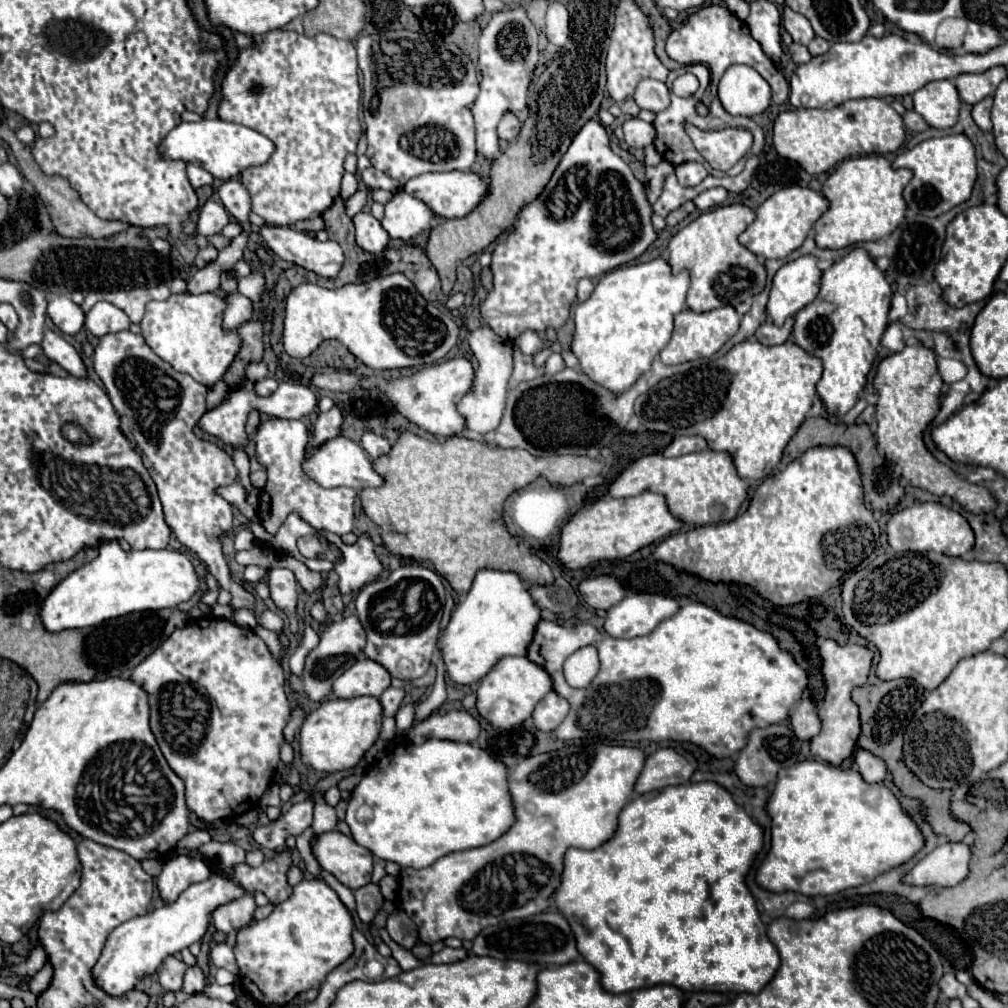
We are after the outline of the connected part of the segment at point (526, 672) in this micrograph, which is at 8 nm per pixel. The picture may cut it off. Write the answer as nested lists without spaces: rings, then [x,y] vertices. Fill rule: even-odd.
[[[506,656],[498,660],[498,664],[480,680],[476,690],[476,710],[496,728],[514,728],[530,718],[534,704],[538,704],[538,700],[542,700],[542,696],[546,696],[546,692],[550,690],[550,676],[546,676],[542,668],[530,664],[530,660],[526,658]]]

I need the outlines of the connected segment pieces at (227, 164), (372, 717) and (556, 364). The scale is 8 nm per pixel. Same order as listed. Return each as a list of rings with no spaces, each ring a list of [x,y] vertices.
[[[202,118],[200,122],[180,122],[176,128],[172,128],[160,142],[158,152],[162,158],[168,160],[182,160],[188,164],[196,164],[208,170],[218,180],[230,180],[250,166],[264,164],[272,156],[274,144],[260,132],[246,128],[242,124],[224,122],[220,118],[216,120]]]
[[[372,696],[360,698],[332,698],[322,702],[312,714],[306,716],[300,728],[300,758],[316,772],[336,772],[354,768],[364,752],[376,742],[382,722],[382,706]]]
[[[554,352],[546,362],[544,362],[544,370],[546,370],[546,374],[554,374],[554,372],[560,372],[562,368],[566,368],[564,366],[564,360],[562,360],[562,356],[560,356],[560,352]]]

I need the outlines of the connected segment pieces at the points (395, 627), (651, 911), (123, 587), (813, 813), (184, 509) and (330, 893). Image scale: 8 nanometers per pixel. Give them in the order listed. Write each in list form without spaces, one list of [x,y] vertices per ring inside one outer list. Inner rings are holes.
[[[404,564],[386,578],[366,584],[356,596],[356,616],[366,630],[366,658],[384,666],[398,680],[410,682],[424,676],[436,650],[440,622],[434,620],[442,618],[442,608],[442,578],[432,568],[420,564]]]
[[[688,782],[680,786],[666,786],[662,790],[654,790],[648,796],[636,796],[630,804],[626,804],[618,816],[618,830],[614,836],[604,842],[596,850],[578,850],[568,848],[564,854],[564,870],[562,884],[552,894],[560,912],[570,912],[567,920],[575,935],[578,952],[584,960],[600,974],[600,986],[606,992],[632,992],[638,988],[650,988],[656,984],[670,984],[680,988],[682,992],[720,992],[720,994],[754,994],[760,992],[770,976],[778,970],[778,950],[770,940],[766,940],[766,926],[760,920],[756,900],[744,884],[744,876],[750,870],[754,856],[762,850],[762,828],[752,822],[752,818],[744,812],[744,808],[736,806],[732,796],[718,786],[716,782]]]
[[[106,542],[100,546],[96,560],[70,572],[52,588],[40,606],[40,620],[48,632],[86,628],[132,612],[174,608],[190,600],[196,590],[198,578],[192,562],[184,554],[176,550],[124,552],[118,542]]]
[[[804,760],[782,768],[768,796],[766,814],[772,820],[770,850],[756,870],[756,882],[768,892],[802,892],[804,896],[828,896],[874,880],[878,874],[908,862],[922,846],[922,834],[902,812],[898,800],[884,784],[866,784],[852,768],[836,768],[816,760]]]
[[[128,330],[102,336],[94,346],[92,360],[96,374],[106,386],[114,412],[120,416],[120,432],[140,454],[158,488],[166,524],[180,544],[194,552],[208,566],[208,572],[218,584],[232,594],[232,606],[252,610],[254,596],[232,580],[220,542],[220,536],[232,530],[234,516],[232,504],[216,490],[234,484],[238,470],[226,450],[194,434],[198,420],[206,414],[208,388],[198,384],[192,376],[176,372],[170,364],[154,356],[140,334]]]
[[[304,878],[300,884],[292,888],[292,894],[274,906],[272,914],[260,922],[252,922],[248,928],[240,928],[236,936],[236,946],[232,948],[236,954],[236,962],[240,968],[240,980],[248,982],[248,988],[258,988],[262,994],[264,1006],[284,1006],[300,992],[310,988],[320,988],[326,980],[328,972],[332,972],[338,964],[342,964],[354,950],[352,944],[352,916],[346,906],[340,902],[338,894],[318,878]]]

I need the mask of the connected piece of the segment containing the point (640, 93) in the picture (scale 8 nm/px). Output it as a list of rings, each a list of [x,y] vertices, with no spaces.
[[[642,80],[634,90],[634,102],[642,110],[660,112],[670,104],[670,90],[660,80]]]

